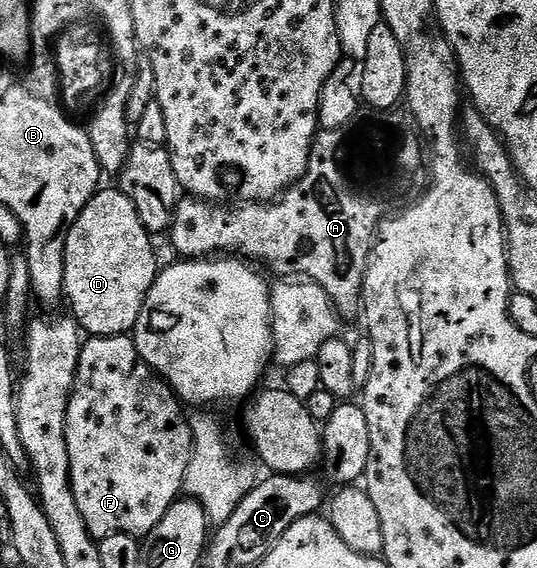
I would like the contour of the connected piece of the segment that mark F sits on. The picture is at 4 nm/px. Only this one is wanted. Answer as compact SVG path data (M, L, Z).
M88 336L83 341L83 350L75 372L75 390L71 393L65 415L65 447L69 447L69 479L73 487L73 495L77 499L77 507L81 511L81 519L85 519L85 527L89 527L89 531L96 539L118 533L140 539L146 538L147 534L153 531L153 527L157 527L157 523L161 523L161 518L165 515L165 511L169 511L172 503L180 500L183 493L185 471L189 467L191 458L191 422L188 414L186 412L183 414L183 412L185 412L184 406L171 390L171 386L139 354L139 346L134 336Z

